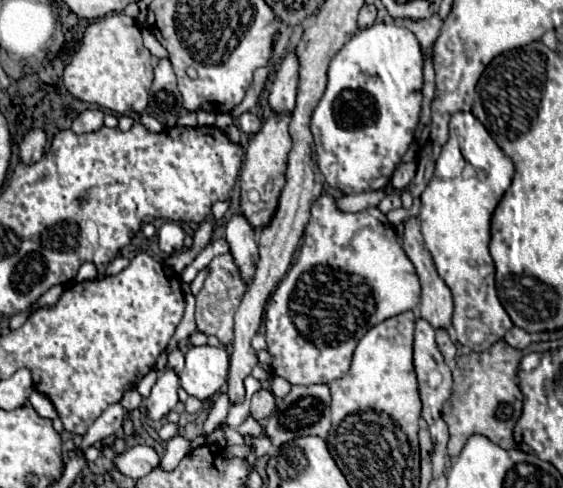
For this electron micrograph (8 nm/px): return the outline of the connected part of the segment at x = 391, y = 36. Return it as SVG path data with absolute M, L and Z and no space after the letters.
M374 23L338 51L328 69L326 93L312 113L318 167L330 187L354 195L390 183L420 121L422 67L414 33L394 23Z

